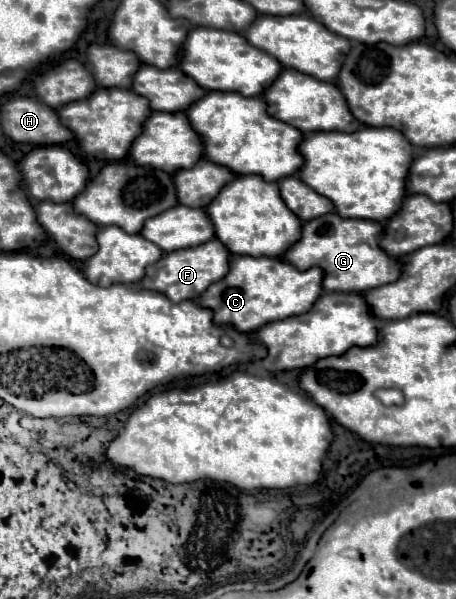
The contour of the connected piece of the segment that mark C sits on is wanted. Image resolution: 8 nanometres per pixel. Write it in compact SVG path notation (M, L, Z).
M233 257L229 263L229 273L207 287L207 291L199 297L199 305L215 309L215 321L219 321L219 325L231 325L241 333L253 333L269 321L307 313L321 295L321 279L323 271L317 267L299 271L293 265L273 257Z

